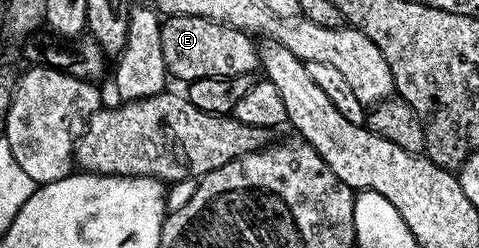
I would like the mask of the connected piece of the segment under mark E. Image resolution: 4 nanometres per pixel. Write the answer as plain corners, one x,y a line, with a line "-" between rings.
168,16
161,23
160,33
162,34
162,58
166,58
168,75
175,79
177,76
178,79
184,80
183,82
215,76
247,76
260,68
257,41
249,33
231,28
229,24
219,24
197,16

